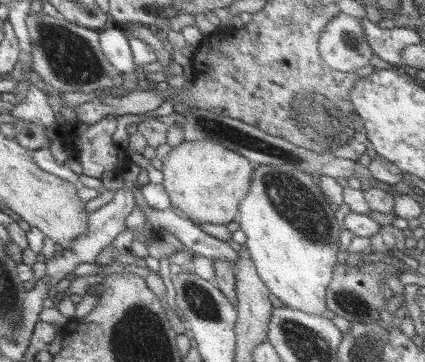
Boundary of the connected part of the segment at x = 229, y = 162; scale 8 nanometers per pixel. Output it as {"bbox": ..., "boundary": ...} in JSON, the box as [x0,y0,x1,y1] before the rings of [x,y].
{"bbox":[163,139,253,225],"boundary":[[[212,139],[201,141],[185,141],[176,145],[165,157],[163,162],[163,188],[169,196],[171,205],[175,211],[179,208],[181,216],[189,218],[196,224],[215,223],[215,225],[226,225],[236,220],[239,202],[249,193],[251,178],[253,178],[253,164],[237,151],[231,151]]]}

